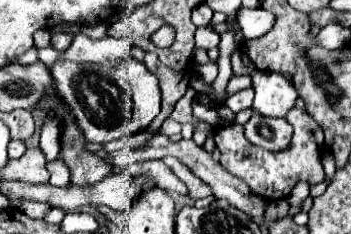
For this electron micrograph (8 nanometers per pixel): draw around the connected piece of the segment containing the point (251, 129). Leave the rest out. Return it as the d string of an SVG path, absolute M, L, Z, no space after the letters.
M252 114L252 118L244 124L246 138L264 150L282 152L288 148L292 138L292 126L286 118L264 118L260 114Z

